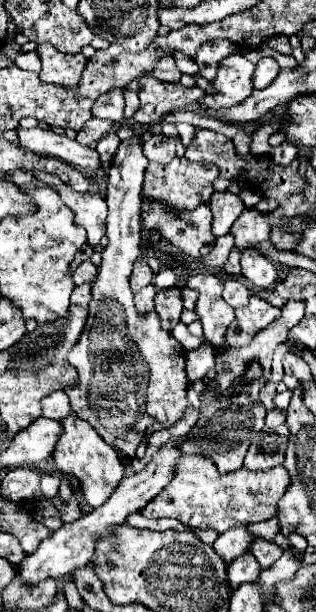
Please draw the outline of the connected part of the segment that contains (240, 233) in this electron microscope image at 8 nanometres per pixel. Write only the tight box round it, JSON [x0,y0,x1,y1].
[230,208,270,250]

